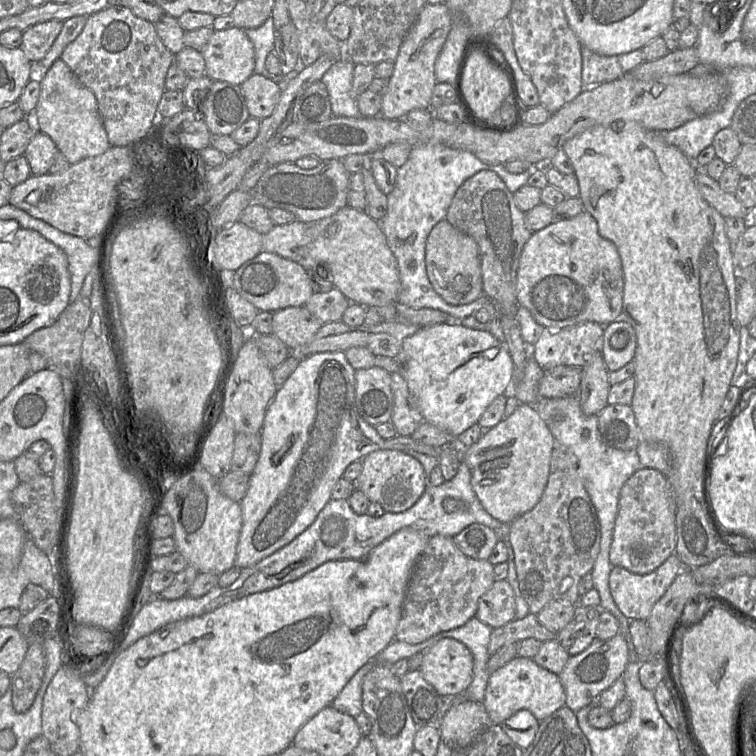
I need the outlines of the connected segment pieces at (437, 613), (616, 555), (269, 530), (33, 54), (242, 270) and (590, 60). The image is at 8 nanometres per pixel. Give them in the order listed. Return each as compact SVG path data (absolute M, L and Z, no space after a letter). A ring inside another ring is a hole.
M429 537L412 571L394 640L417 644L440 632L463 626L475 616L479 599L494 582L494 565L489 560L466 556L453 537Z
M641 467L620 490L618 513L614 525L609 560L612 566L620 566L636 574L647 574L657 569L676 548L676 496L668 478L660 471Z
M344 351L318 352L300 360L291 376L278 387L265 413L261 452L250 474L247 493L240 501L242 528L234 566L244 569L255 565L307 529L330 501L333 487L352 462L362 460L371 452L386 449L439 457L441 447L426 445L411 436L383 439L375 426L363 420L355 407L355 373Z
M50 20L26 29L20 48L29 61L40 61L48 53L62 30L64 21Z
M265 251L235 271L233 288L259 311L264 312L304 306L314 293L309 274L300 263Z
M581 45L583 90L601 83L612 82L627 74L621 68L618 56L604 56Z

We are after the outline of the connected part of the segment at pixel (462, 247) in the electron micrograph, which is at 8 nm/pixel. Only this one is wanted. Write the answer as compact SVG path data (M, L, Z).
M446 219L439 221L427 237L425 264L427 276L434 290L449 304L469 304L483 295L478 244Z

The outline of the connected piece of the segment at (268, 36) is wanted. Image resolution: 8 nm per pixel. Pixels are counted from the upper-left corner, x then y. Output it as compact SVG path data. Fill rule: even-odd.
M270 16L261 26L257 28L243 29L249 39L252 41L255 51L254 73L271 78L274 81L285 84L284 76L273 75L265 67L267 55L273 51L275 39L275 27L273 17Z

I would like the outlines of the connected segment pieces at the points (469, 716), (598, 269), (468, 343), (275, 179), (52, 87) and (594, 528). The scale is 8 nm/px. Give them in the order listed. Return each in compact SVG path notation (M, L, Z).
M516 656L490 674L482 702L466 700L443 715L439 724L440 736L451 749L466 747L488 727L500 725L520 710L528 710L542 721L566 706L565 702L565 689L557 674L542 668L531 658Z
M583 211L577 216L560 221L553 221L545 228L533 232L531 237L525 243L519 260L517 270L516 291L517 299L521 306L526 307L534 319L544 327L563 328L583 322L596 322L602 326L621 318L623 316L623 290L624 290L624 274L621 259L618 250L613 242L603 238L599 234L598 224L594 217L587 211Z
M449 322L420 326L414 334L404 339L402 350L395 358L409 390L417 400L424 421L450 433L454 438L476 424L497 396L513 396L510 388L513 385L514 363L507 343L501 343L487 330Z
M336 158L323 160L313 169L302 169L296 163L283 162L268 168L250 193L253 203L267 209L282 208L292 212L299 221L313 223L347 205L350 174L342 160Z
M61 59L56 60L45 74L34 76L41 77L41 91L36 106L39 131L48 135L55 142L58 150L71 165L105 153L111 145L98 110L95 94L79 80Z
M556 444L550 459L550 473L544 492L538 503L507 526L516 566L521 596L529 612L538 614L551 600L560 600L578 605L578 584L581 578L591 573L600 551L601 530L596 509L572 463L570 453Z

